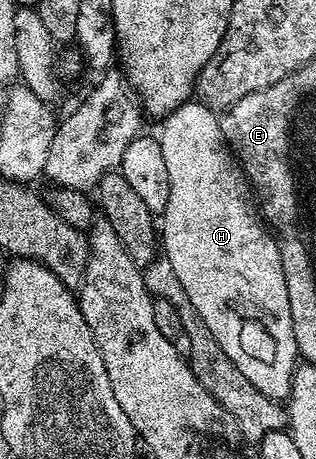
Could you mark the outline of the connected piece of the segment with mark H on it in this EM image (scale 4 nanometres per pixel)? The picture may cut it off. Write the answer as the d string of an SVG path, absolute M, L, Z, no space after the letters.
M197 100L179 105L161 122L158 140L166 162L168 195L160 217L160 243L195 313L247 381L275 401L285 400L299 360L279 242L266 232L254 193L222 135L219 116Z

